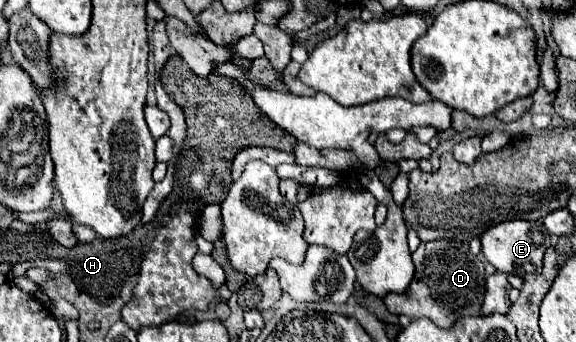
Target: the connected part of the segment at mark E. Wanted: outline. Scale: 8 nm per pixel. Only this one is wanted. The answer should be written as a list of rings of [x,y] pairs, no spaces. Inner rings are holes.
[[[503,221],[501,225],[495,225],[491,229],[487,229],[481,235],[481,243],[483,243],[483,255],[485,259],[501,273],[517,273],[521,279],[527,277],[535,277],[543,265],[543,253],[545,249],[551,245],[549,243],[549,233],[547,227],[543,225],[543,221]]]

